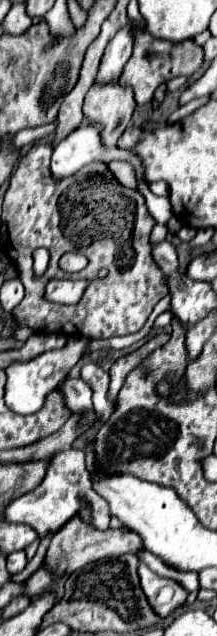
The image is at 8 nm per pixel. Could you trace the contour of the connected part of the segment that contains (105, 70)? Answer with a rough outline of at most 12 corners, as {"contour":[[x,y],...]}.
{"contour":[[126,26],[108,42],[94,84],[114,84],[132,54]]}

